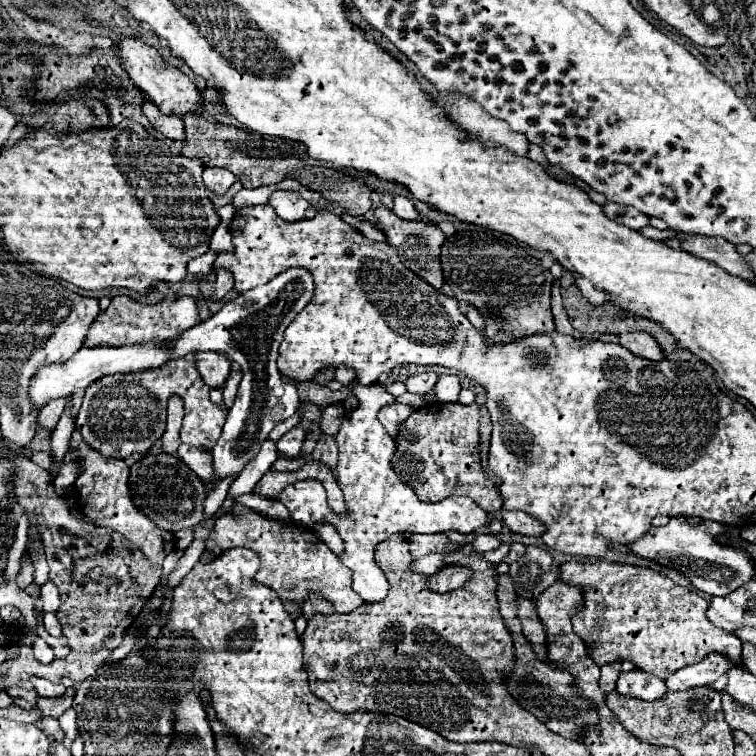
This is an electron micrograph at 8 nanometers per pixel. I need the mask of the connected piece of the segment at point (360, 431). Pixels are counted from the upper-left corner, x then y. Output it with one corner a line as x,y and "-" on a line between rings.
353,384
351,390
359,400
359,408
345,414
343,424
341,424
339,432
335,434
335,440
337,440
337,446
339,446
339,462
337,462
335,476
337,476
339,488
345,494
345,504
349,508
349,514
347,516
337,516
325,506
325,490
323,490
323,484
319,480
301,480
301,482
295,482
295,484
287,486
283,490
283,504
289,508
291,518
295,522
301,522
305,526
313,526
315,522
329,522
339,530
339,534
345,542
345,550
339,558
353,570
353,590
363,598
364,602
375,603
383,600
385,594
389,592
389,582
385,582
383,570
375,568
373,550
379,542
383,542
393,534
433,534
433,532
441,532
441,526
443,526
443,532
455,530
455,532
461,532
461,534
471,534
471,530
481,528
481,508
469,496
447,498
447,500
441,500
437,504
421,502
417,498
415,490
395,474
391,460
395,456
397,446
395,446
395,440
387,434
387,430
377,420
379,410
387,404
393,404
395,396
391,392
387,392
387,388
383,384
369,384
369,386

